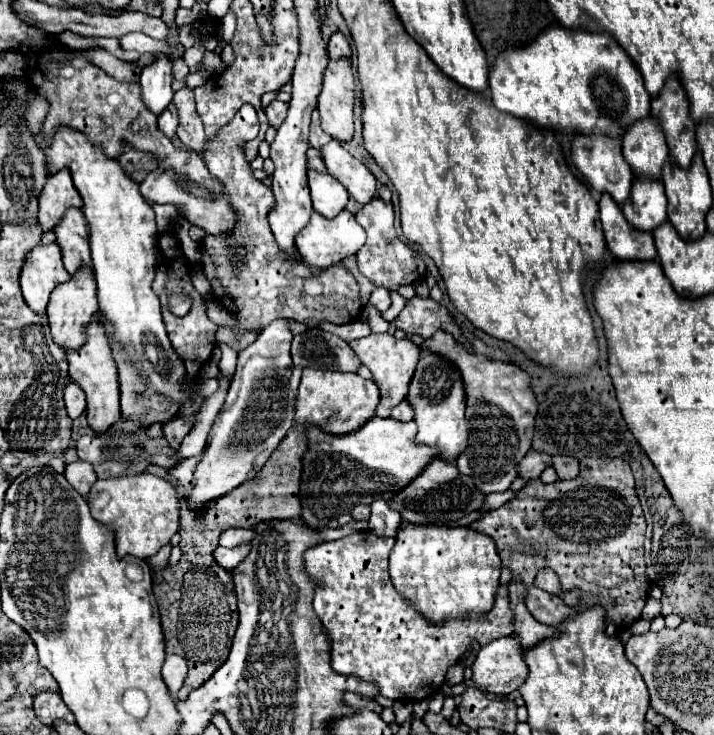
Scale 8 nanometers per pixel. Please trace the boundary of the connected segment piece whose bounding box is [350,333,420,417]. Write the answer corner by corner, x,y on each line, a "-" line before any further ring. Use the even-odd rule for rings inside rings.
370,333
368,337
352,341
350,347
360,357
360,361
372,371
374,381
380,387
380,405
376,409
376,415
378,417
390,417
390,411
408,393
408,383
410,383
410,379
414,375
414,369
416,369
418,357
420,357
418,345
414,345
410,339
398,339
398,337
390,335
390,333

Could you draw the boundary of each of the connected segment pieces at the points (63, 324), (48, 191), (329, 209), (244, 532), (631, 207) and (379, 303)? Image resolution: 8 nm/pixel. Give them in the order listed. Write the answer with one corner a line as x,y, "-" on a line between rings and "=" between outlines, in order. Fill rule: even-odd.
82,265
72,277
70,281
58,285
52,295
50,295
50,303
46,307
48,313
48,323
50,323
50,333
54,337
54,341
58,341
60,347
64,349
78,349
84,343
86,337
86,327
92,321
92,315
98,311
98,303
96,303
96,281
92,275
92,269
88,265
=
60,169
58,173
48,175
46,185
38,197
38,223
42,229
54,229
68,207
82,207
82,199
72,185
70,169
=
308,171
308,185
312,193
314,211
332,219
336,217
348,203
348,191
344,185
328,173
=
231,528
224,532
224,538
221,537
220,544
226,548
232,548
253,540
256,535
257,533
253,529
=
634,179
630,199
624,203
622,213
626,221
638,229
652,233
666,223
666,195
660,181
=
376,287
370,295
370,305
374,305
380,313
384,313
390,307
390,291
384,287

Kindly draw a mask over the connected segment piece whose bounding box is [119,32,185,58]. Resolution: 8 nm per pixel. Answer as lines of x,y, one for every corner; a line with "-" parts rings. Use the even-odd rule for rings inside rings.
129,33
119,38
121,48
126,51
137,51
143,53
159,53
163,52
168,55
180,55
183,58
185,48
183,45
178,45
176,51
172,51
170,46
165,41
155,40
143,33

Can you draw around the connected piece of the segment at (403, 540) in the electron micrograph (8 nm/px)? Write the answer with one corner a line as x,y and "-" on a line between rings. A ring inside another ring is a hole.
406,525
398,529
396,545
390,553
390,577
396,591
404,597
408,605
412,605
418,613
422,613
430,623
440,625
450,619
464,619
488,613
494,605
496,591
500,587
500,557
496,553
496,545
488,535
482,535
470,527
448,529
442,525

